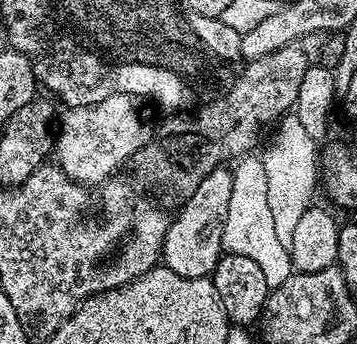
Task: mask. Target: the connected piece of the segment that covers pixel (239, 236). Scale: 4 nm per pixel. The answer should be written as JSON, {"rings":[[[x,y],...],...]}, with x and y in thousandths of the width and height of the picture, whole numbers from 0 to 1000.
{"rings":[[[714,445],[678,453],[655,477],[647,509],[650,570],[639,625],[627,631],[622,727],[641,741],[697,747],[697,759],[709,759],[709,770],[723,770],[731,794],[742,794],[751,837],[784,834],[821,794],[815,733],[784,709],[773,686],[734,459]]]}

